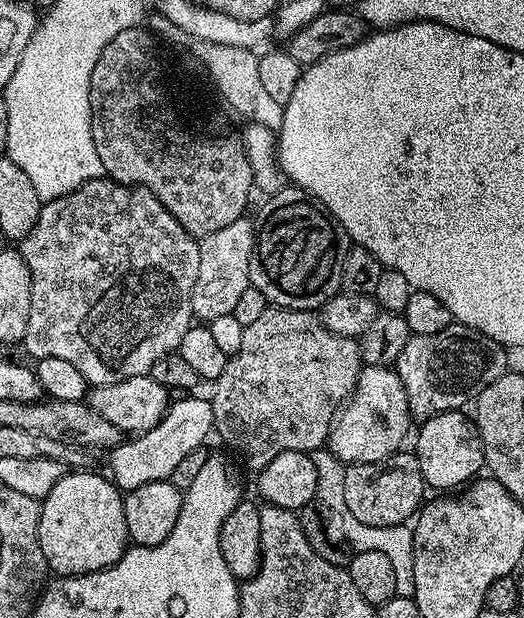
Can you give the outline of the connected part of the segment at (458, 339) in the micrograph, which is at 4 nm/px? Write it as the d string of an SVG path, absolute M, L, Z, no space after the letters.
M451 322L440 334L411 335L396 365L408 394L411 417L421 422L441 412L465 409L486 384L496 382L507 372L506 356L507 349L495 340L457 322Z

